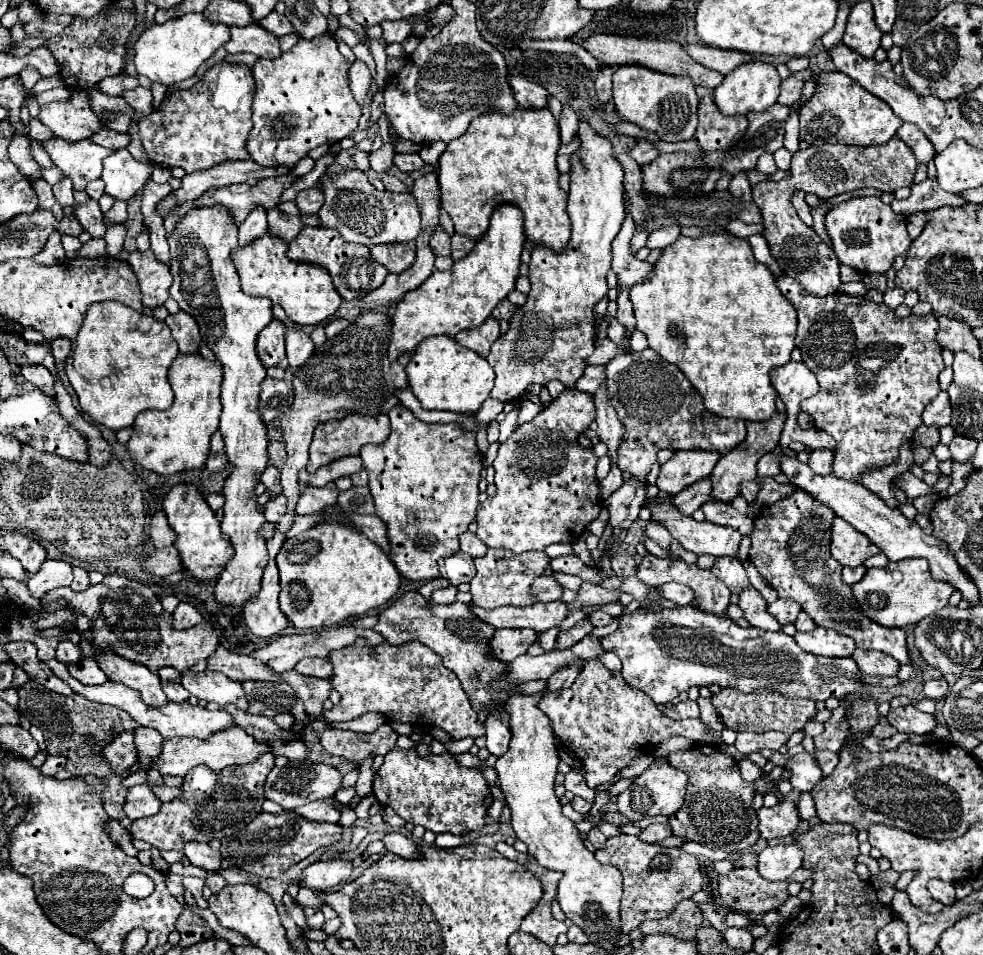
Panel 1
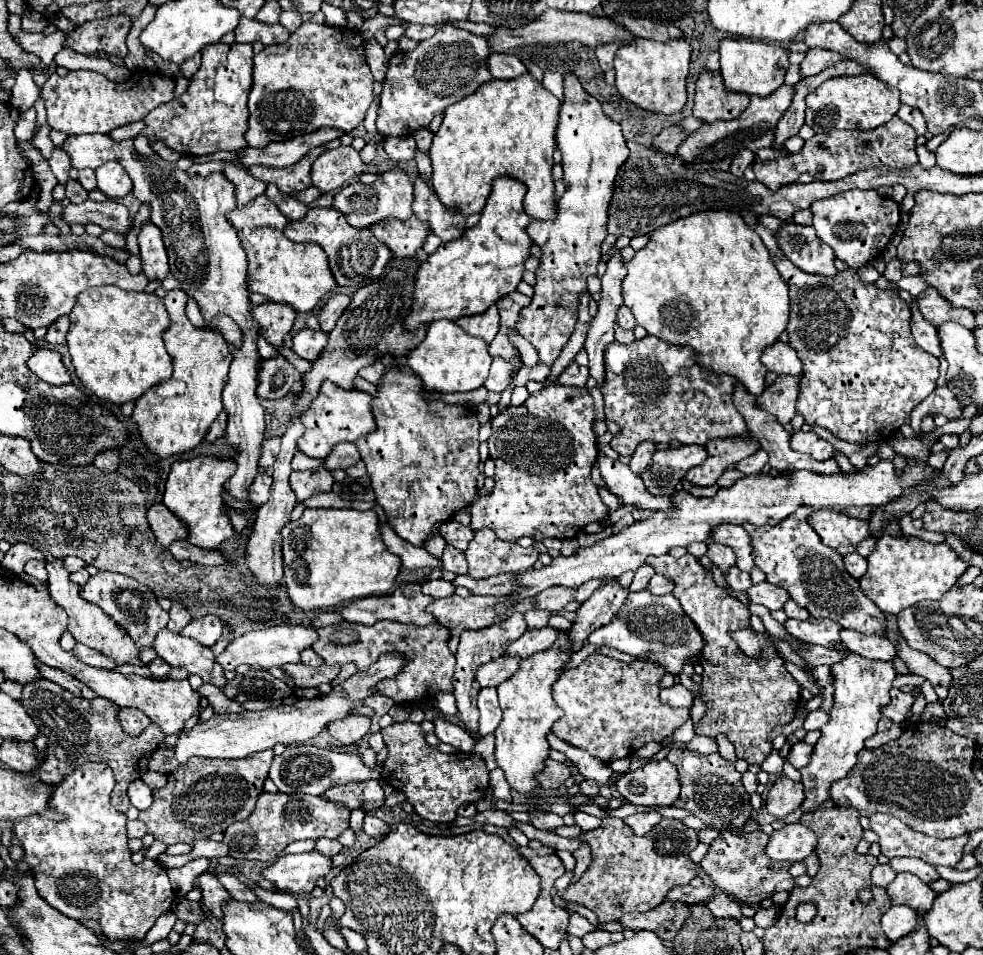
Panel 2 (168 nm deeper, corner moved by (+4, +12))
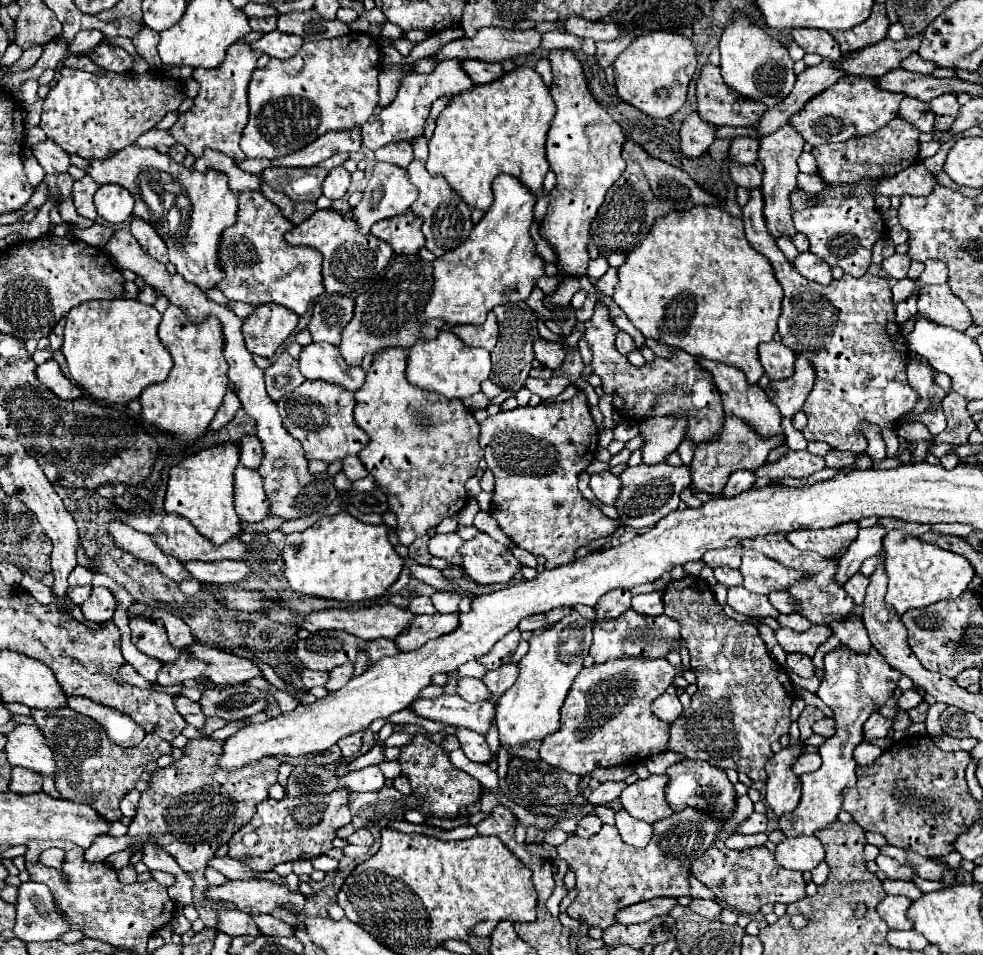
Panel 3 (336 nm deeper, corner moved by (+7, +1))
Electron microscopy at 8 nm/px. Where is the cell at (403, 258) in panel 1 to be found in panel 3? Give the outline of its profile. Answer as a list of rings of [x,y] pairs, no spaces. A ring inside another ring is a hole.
[[[407,211],[405,215],[377,221],[371,227],[371,233],[389,243],[397,255],[415,255],[425,245],[421,225],[421,219]]]

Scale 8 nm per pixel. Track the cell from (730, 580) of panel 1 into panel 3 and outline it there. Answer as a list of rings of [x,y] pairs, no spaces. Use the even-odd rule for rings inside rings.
[[[731,547],[731,549],[713,549],[703,555],[705,565],[709,567],[731,567],[739,569],[741,565],[741,547]]]

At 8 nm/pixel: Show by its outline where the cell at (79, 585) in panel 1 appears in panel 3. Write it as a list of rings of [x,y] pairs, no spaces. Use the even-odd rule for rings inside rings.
[[[91,585],[71,587],[71,589],[69,589],[69,597],[71,597],[71,601],[73,601],[75,605],[81,605],[81,603],[89,597],[89,593],[91,593]]]

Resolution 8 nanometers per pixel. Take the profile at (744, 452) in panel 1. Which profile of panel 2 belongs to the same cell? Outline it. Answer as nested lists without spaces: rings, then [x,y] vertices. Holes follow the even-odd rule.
[[[778,376],[776,382],[766,386],[758,396],[758,406],[778,418],[780,424],[788,424],[796,414],[796,398],[800,390],[800,376]]]

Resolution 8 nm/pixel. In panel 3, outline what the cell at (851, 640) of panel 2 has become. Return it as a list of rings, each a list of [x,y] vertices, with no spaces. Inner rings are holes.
[[[847,619],[845,623],[831,623],[829,627],[831,627],[833,635],[841,641],[841,645],[849,647],[849,651],[853,651],[853,653],[869,653],[871,651],[869,635],[861,621]]]

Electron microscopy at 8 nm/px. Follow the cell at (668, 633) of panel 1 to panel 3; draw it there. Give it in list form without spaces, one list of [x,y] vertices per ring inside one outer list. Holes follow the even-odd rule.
[[[629,609],[617,619],[601,621],[593,627],[593,643],[589,655],[595,663],[605,663],[607,659],[621,659],[621,657],[647,657],[647,659],[663,659],[671,647],[681,647],[679,623],[667,615],[647,617],[637,615],[637,611]]]

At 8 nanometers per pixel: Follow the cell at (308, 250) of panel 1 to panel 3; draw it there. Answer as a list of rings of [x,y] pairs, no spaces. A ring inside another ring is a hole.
[[[315,211],[309,221],[303,221],[301,225],[293,227],[293,231],[285,233],[285,241],[289,245],[305,245],[315,247],[323,253],[323,285],[327,293],[339,293],[345,295],[349,291],[361,289],[367,281],[375,279],[383,273],[383,269],[389,265],[389,259],[393,255],[393,249],[373,235],[361,235],[357,231],[357,225],[353,219],[343,217],[335,211]]]

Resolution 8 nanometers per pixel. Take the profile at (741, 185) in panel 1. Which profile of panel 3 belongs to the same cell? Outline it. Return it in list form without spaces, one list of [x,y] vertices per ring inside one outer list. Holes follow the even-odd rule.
[[[735,137],[729,147],[729,159],[741,163],[741,165],[753,165],[757,159],[759,141],[751,137]]]

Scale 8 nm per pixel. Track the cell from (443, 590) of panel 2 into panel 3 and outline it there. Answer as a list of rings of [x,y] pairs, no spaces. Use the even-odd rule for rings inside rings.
[[[415,597],[411,603],[409,603],[409,609],[413,611],[413,613],[417,613],[417,615],[421,615],[421,613],[435,613],[437,609],[433,607],[433,603],[431,603],[431,597]]]

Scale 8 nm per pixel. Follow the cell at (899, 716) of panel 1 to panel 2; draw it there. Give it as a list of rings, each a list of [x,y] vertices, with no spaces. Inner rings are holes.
[[[892,688],[890,696],[892,696],[892,700],[882,708],[882,714],[886,718],[890,718],[894,724],[900,724],[906,718],[906,712],[912,708],[914,696],[906,694],[906,692],[898,690],[898,688]]]

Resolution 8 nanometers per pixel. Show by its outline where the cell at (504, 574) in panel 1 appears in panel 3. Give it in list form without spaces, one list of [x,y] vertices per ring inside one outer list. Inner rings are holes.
[[[477,533],[471,541],[465,541],[459,553],[463,557],[465,575],[481,585],[511,583],[515,573],[521,571],[521,563],[513,553],[487,533]]]

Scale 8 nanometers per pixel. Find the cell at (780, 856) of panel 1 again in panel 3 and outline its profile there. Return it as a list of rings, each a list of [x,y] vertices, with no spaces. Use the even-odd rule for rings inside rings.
[[[813,835],[787,837],[775,849],[777,865],[793,871],[811,871],[823,861],[823,857],[825,857],[825,849],[821,841],[817,841]]]

